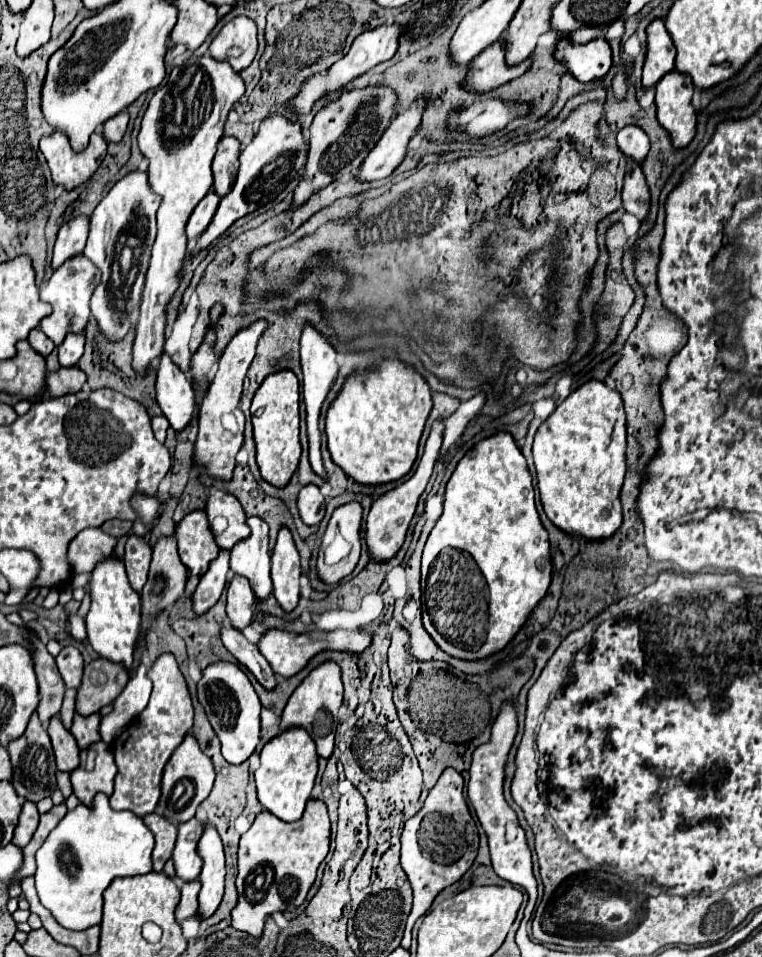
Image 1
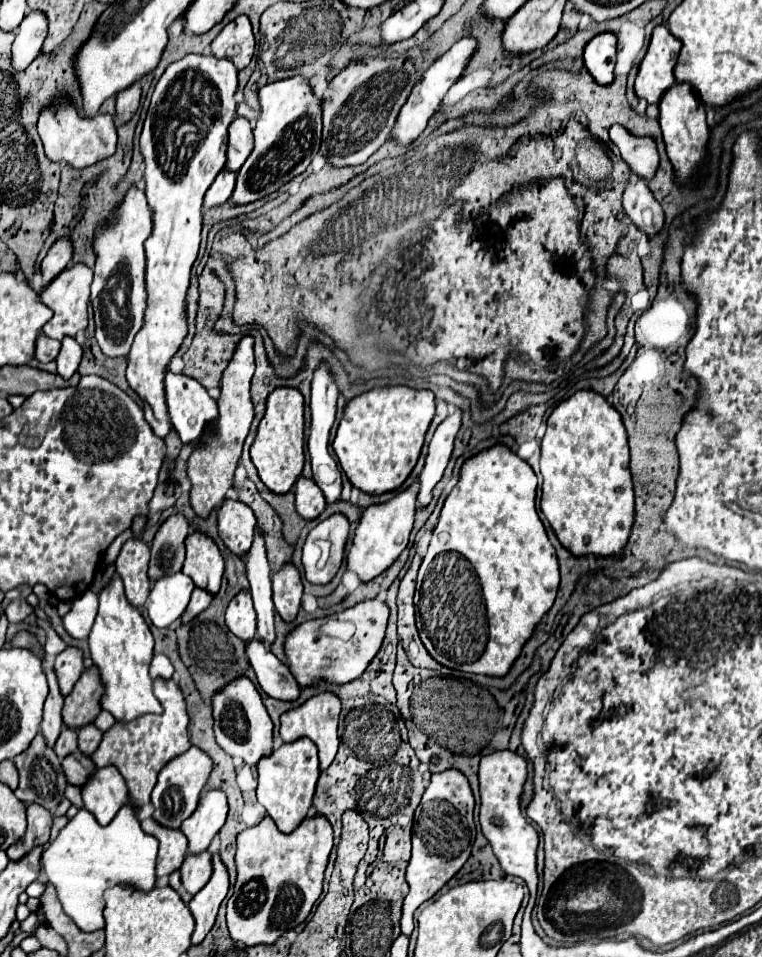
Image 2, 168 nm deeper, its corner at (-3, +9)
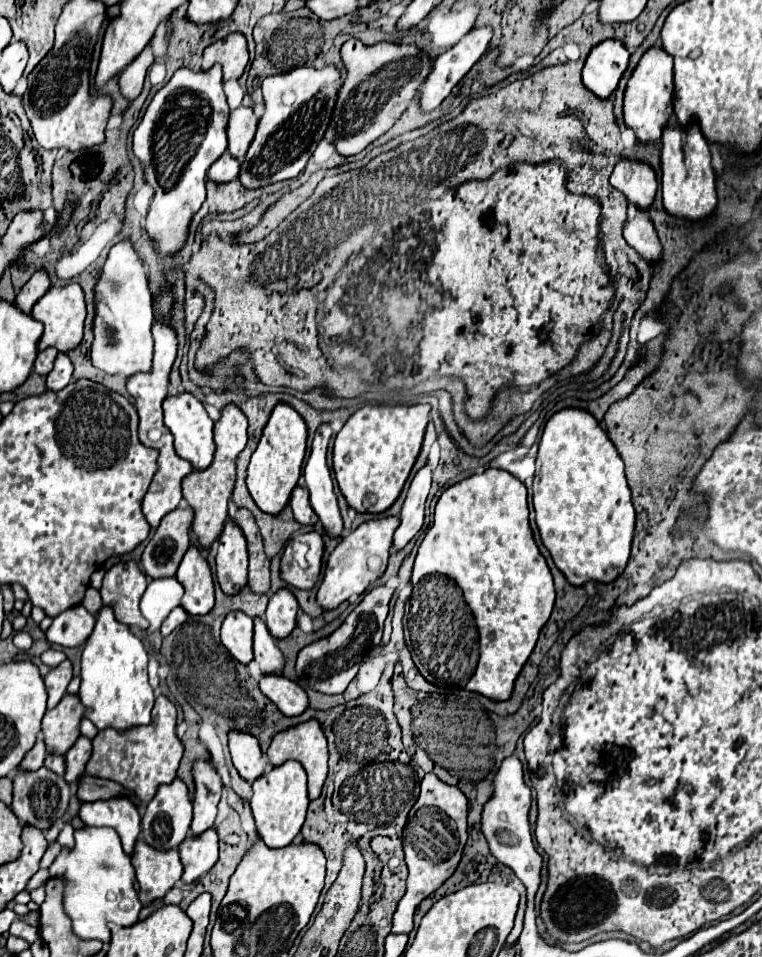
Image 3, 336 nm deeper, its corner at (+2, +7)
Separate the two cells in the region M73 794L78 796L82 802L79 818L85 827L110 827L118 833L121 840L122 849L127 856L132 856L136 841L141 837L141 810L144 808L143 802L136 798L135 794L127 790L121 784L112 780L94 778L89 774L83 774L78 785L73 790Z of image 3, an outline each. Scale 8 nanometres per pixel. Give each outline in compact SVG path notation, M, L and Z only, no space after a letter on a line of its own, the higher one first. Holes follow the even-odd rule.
M83 774L78 785L73 790L73 794L78 796L82 803L97 802L97 800L111 800L119 797L127 798L132 801L134 806L142 810L143 802L136 798L135 794L127 790L121 784L117 784L112 780L102 778L94 778L89 774Z
M119 797L111 800L97 800L97 802L82 803L79 818L85 827L110 827L118 833L122 849L127 856L132 856L136 841L141 837L141 810L127 798Z

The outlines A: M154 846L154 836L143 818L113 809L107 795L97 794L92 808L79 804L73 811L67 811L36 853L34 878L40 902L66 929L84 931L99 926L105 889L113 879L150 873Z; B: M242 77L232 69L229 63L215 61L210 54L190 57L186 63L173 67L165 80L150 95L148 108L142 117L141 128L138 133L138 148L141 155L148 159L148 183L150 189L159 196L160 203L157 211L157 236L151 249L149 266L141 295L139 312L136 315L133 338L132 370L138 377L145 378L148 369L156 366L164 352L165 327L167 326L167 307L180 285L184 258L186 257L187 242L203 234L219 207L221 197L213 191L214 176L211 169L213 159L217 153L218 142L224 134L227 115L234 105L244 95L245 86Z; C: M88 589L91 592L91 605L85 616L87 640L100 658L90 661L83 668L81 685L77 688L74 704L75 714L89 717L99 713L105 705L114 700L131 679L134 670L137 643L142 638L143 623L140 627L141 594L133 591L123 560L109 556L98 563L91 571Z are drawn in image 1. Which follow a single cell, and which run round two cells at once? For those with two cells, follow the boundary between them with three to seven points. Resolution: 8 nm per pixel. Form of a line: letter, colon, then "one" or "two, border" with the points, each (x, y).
A: one
B: two, border (212, 190), (199, 201), (189, 215), (189, 219), (184, 227), (188, 240)
C: two, border (100, 658), (103, 657), (111, 662), (120, 663), (131, 673)

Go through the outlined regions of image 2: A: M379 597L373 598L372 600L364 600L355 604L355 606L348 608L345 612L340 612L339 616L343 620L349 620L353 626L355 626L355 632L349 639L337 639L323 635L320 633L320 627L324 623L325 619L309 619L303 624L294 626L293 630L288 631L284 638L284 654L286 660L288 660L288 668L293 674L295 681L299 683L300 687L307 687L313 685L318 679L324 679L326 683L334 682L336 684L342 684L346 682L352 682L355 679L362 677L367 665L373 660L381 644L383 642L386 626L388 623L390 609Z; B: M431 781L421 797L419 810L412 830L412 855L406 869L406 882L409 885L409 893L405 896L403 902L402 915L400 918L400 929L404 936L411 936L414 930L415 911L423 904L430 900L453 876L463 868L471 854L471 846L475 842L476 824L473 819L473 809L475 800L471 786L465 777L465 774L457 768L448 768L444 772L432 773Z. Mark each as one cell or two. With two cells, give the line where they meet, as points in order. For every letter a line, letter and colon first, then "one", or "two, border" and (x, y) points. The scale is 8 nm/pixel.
A: one
B: one

